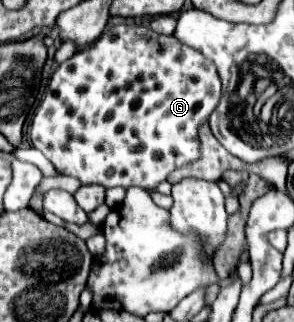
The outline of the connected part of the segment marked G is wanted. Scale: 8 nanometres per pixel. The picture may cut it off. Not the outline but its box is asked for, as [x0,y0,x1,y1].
[30,25,222,189]

